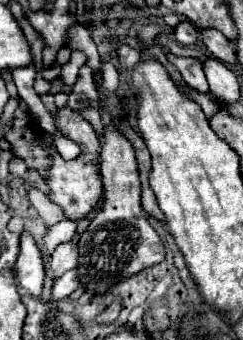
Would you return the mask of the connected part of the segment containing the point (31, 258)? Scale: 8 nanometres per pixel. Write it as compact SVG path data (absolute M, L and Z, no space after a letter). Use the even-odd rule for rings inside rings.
M22 232L20 256L16 260L16 278L32 296L40 296L44 288L44 254L30 232Z

